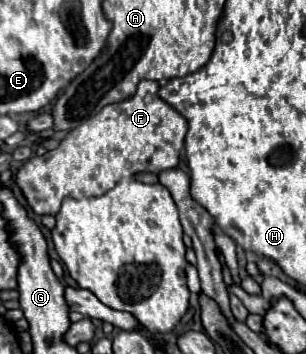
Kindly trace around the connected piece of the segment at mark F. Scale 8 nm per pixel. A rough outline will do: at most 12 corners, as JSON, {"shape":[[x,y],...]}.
{"shape":[[158,81],[106,105],[16,183],[34,213],[178,167]]}

